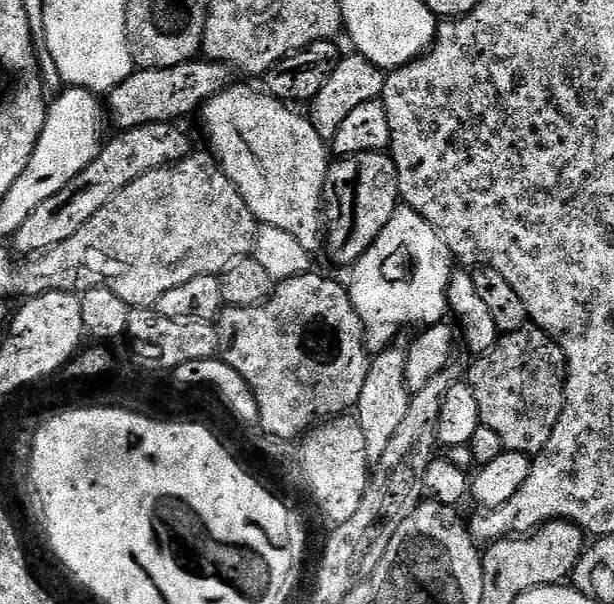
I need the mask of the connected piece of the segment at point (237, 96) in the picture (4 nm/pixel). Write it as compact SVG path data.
M232 84L224 93L219 93L201 106L203 129L211 140L210 148L231 182L239 188L245 203L253 211L256 222L272 225L281 231L289 231L308 250L321 241L325 229L325 217L321 212L323 188L329 168L329 149L317 135L306 116L298 117L294 108L266 92L258 93L247 85Z

